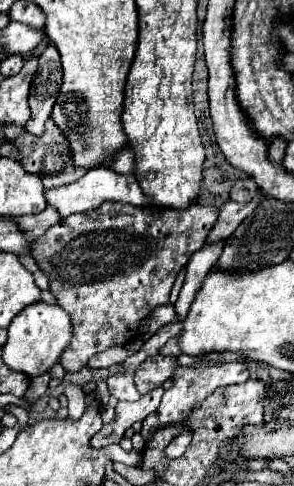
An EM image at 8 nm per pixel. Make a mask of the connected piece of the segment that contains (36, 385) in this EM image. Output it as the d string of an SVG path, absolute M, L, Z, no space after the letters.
M50 373L34 377L34 379L30 381L30 389L26 391L24 399L26 399L28 403L34 403L34 401L36 401L40 395L44 395L44 393L46 393L46 389L48 389L48 383L50 383Z

